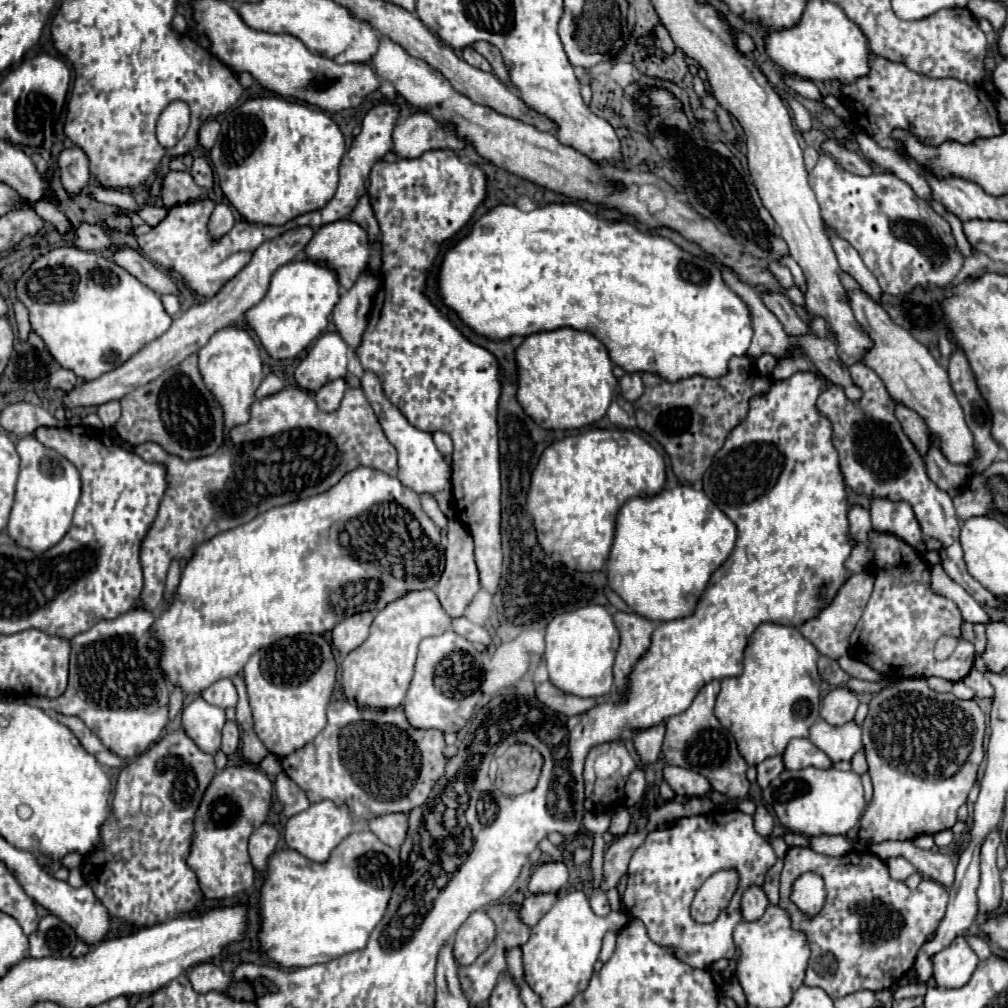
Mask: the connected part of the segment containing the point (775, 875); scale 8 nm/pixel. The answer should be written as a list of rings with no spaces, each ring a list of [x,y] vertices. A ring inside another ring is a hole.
[[[776,860],[776,864],[768,870],[766,878],[764,878],[764,890],[768,894],[770,904],[779,903],[779,881],[780,872],[782,872],[782,860]]]

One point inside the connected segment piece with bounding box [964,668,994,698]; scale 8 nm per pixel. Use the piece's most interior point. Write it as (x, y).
(975, 679)

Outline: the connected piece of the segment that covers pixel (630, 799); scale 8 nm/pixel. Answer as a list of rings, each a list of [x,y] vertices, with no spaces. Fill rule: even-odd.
[[[634,770],[626,782],[626,806],[634,808],[642,804],[646,794],[646,776],[644,770]]]

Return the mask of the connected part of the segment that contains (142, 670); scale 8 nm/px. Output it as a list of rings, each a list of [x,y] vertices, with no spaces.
[[[130,610],[114,620],[100,620],[94,624],[94,628],[74,636],[70,640],[72,654],[70,654],[70,682],[66,692],[60,698],[42,698],[42,696],[30,696],[28,702],[48,710],[56,710],[68,716],[78,716],[84,720],[84,724],[120,758],[136,758],[142,752],[146,752],[162,734],[166,722],[168,722],[168,686],[166,680],[158,668],[160,648],[158,642],[150,636],[150,626],[154,622],[152,612],[140,612]]]

